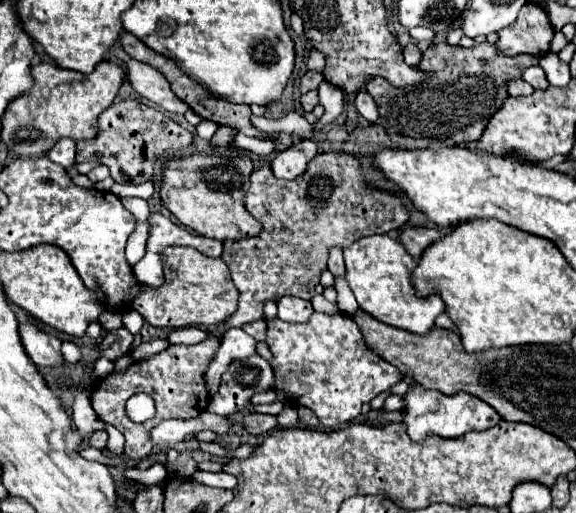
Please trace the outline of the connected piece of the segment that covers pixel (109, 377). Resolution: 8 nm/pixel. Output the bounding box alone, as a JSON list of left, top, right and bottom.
[90,336,220,458]

